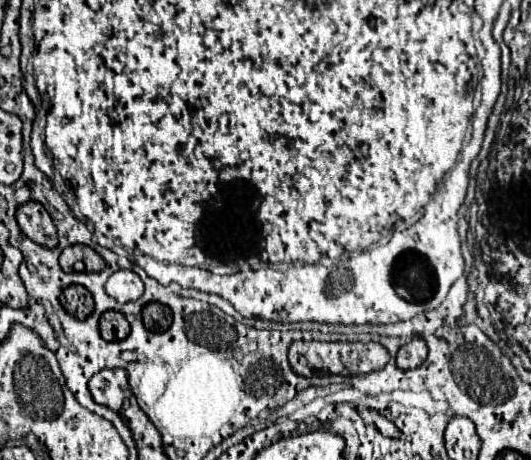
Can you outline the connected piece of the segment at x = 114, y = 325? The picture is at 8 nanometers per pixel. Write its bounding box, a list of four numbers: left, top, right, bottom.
[100,311,130,341]

